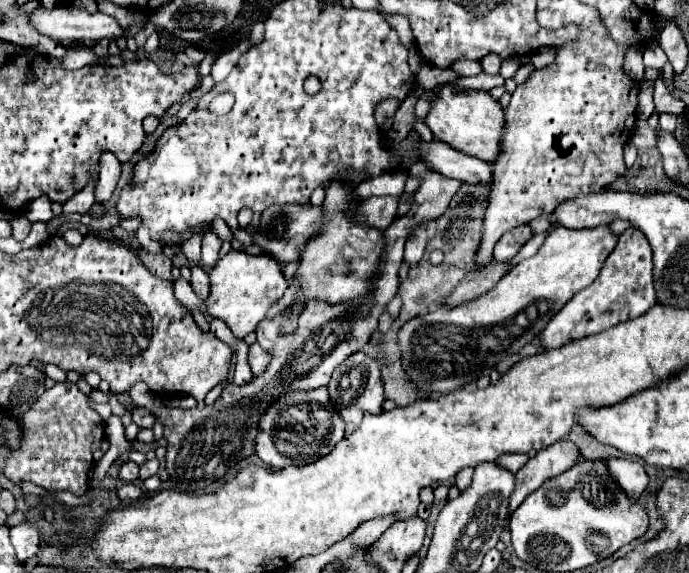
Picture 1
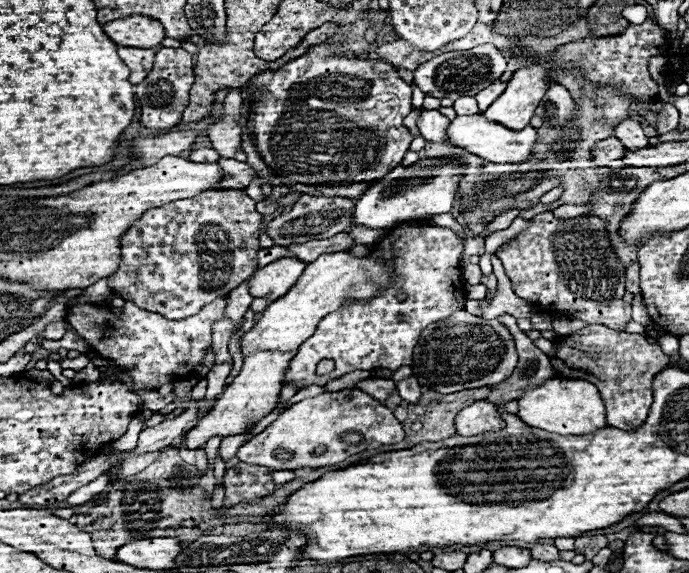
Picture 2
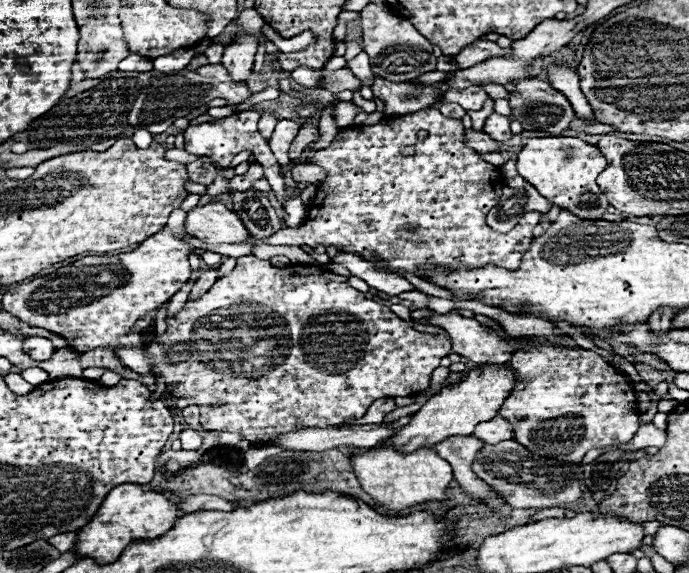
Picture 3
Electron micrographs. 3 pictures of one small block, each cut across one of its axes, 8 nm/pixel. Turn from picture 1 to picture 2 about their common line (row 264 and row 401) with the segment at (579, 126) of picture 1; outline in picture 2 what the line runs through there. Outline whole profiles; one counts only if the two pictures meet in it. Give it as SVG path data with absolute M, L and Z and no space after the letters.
M478 400L470 404L468 408L460 410L456 416L456 432L460 436L476 436L484 432L496 432L502 430L506 424L502 416L498 414L498 408L490 402Z

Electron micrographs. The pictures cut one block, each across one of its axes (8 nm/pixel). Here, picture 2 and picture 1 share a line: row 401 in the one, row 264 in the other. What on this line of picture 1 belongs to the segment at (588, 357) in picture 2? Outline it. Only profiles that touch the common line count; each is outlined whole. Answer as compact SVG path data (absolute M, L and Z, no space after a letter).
M634 228L622 232L618 236L616 248L606 258L598 278L580 292L584 292L584 310L586 310L584 326L594 324L592 316L596 316L596 324L618 324L624 320L638 318L642 316L642 312L652 308L658 300L652 276L652 250L646 236L642 236L642 232Z

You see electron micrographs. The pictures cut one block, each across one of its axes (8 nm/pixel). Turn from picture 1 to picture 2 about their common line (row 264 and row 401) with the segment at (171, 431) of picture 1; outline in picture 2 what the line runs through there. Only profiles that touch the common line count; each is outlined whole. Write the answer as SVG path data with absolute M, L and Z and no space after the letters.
M368 378L368 380L360 380L356 382L354 386L356 390L362 390L366 394L370 394L372 398L380 400L384 406L388 408L398 408L402 398L398 396L398 390L396 390L396 384L392 380L382 380L382 378Z

